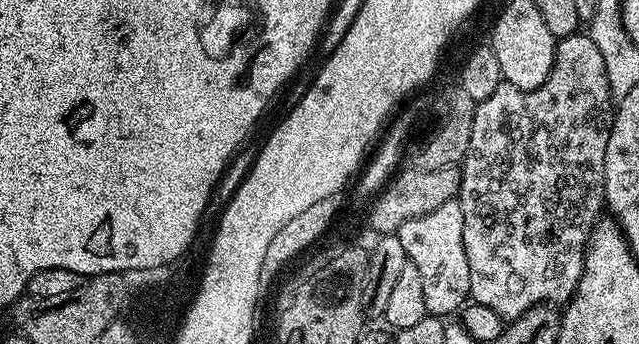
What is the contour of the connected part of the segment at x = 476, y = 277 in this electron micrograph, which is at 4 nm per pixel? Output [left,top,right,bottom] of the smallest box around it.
[457,32,615,320]

